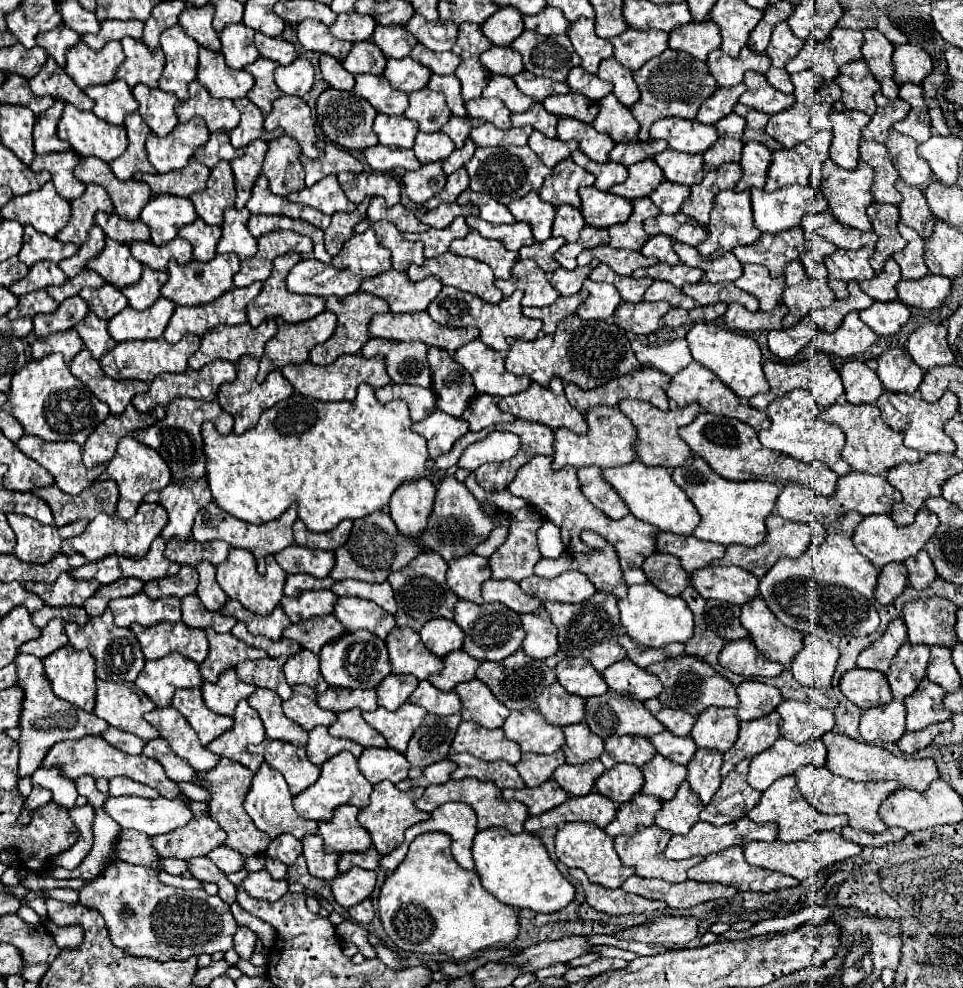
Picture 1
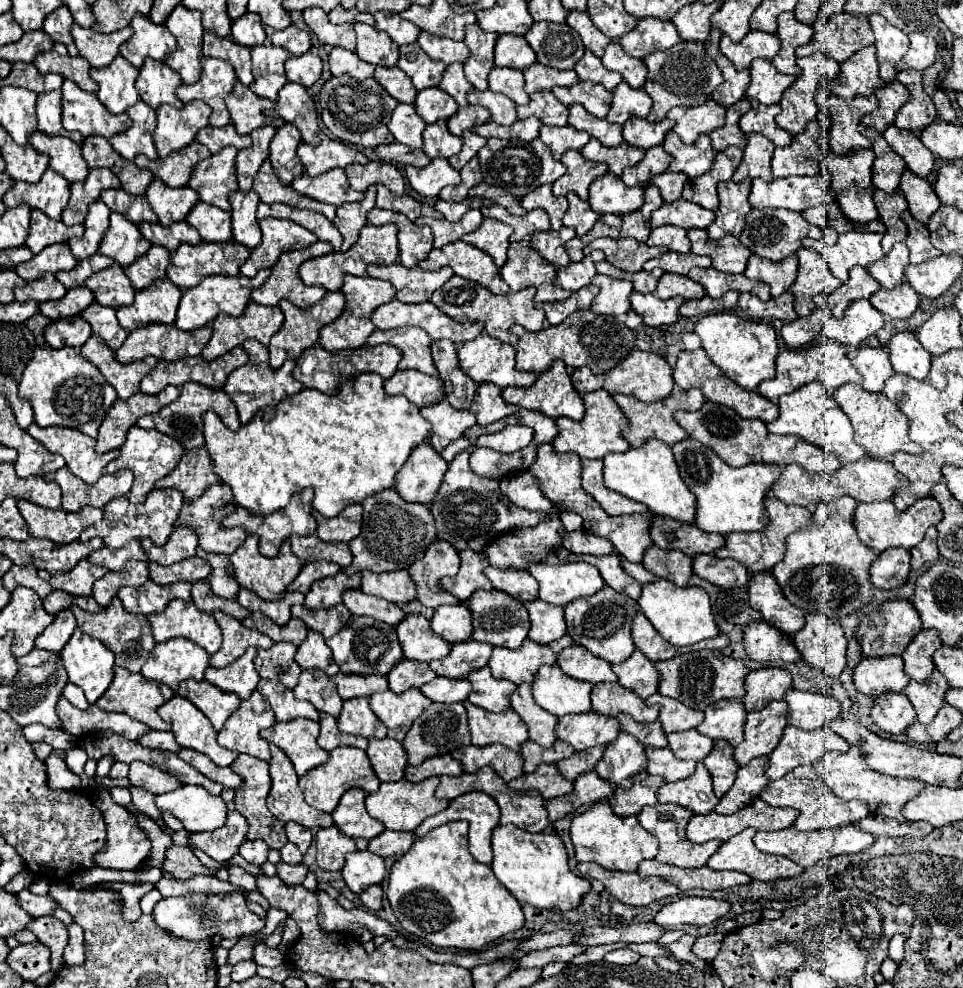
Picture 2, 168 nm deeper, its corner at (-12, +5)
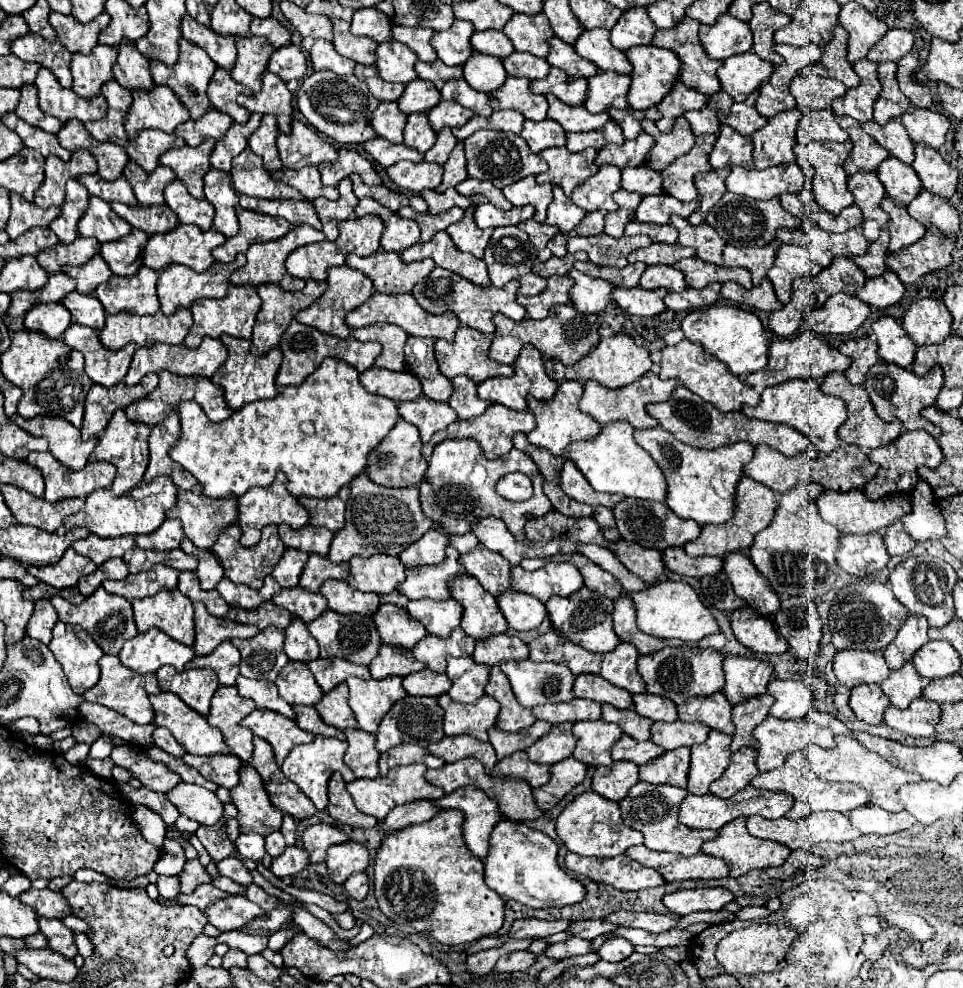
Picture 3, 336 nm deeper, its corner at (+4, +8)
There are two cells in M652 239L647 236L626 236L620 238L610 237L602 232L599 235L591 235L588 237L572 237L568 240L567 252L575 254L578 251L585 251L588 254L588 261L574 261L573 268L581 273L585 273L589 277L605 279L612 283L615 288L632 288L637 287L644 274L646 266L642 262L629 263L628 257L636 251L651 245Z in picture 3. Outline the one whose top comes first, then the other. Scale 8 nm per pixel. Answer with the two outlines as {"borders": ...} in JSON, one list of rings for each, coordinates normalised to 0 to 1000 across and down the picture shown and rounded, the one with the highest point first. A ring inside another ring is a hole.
{"borders":[[[[625,235],[611,240],[594,240],[590,243],[589,255],[597,257],[607,254],[611,262],[618,268],[648,271],[652,268],[652,260],[660,254],[676,248],[677,242],[672,239],[633,240]]],[[[596,264],[595,271],[612,280],[628,282],[639,291],[661,290],[671,269],[667,265],[653,266],[648,271],[618,268],[614,264]]]]}

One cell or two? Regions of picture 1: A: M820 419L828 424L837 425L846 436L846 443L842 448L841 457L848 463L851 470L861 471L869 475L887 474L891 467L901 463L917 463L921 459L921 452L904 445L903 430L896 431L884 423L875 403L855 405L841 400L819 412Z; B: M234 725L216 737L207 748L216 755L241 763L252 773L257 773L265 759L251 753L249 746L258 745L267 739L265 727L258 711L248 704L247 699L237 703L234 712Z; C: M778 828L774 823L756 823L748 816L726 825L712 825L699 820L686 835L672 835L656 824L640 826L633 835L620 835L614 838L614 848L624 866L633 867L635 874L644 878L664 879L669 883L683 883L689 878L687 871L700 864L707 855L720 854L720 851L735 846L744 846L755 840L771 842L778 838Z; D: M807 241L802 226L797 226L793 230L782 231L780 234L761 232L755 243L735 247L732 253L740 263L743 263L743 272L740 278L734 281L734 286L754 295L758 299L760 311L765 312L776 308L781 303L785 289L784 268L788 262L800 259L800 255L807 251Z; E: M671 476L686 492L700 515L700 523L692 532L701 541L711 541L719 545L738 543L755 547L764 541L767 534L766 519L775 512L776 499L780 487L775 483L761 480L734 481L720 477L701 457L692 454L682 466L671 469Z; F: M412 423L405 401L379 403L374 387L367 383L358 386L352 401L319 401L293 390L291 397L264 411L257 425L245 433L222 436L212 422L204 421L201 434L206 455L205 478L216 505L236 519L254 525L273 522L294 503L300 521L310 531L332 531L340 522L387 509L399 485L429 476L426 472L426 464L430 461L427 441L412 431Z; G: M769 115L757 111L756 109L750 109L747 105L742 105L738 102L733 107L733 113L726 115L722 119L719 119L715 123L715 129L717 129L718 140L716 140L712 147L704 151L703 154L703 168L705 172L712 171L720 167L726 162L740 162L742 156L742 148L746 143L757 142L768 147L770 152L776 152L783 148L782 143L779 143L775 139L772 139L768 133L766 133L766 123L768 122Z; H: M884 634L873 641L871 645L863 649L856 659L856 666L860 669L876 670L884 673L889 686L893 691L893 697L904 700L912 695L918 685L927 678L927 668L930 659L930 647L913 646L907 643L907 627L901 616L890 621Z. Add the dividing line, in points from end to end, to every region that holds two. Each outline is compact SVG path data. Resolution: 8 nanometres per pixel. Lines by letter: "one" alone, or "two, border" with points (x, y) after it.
A: one
B: one
C: two, border (672, 835), (667, 840), (663, 851), (668, 858), (681, 859), (695, 854), (704, 857)
D: two, border (743, 264), (760, 264), (772, 276), (782, 276)
E: one
F: one
G: two, border (733, 112), (737, 113), (744, 120), (745, 127), (740, 137), (744, 144)
H: two, border (906, 642), (897, 649), (891, 658), (887, 674)

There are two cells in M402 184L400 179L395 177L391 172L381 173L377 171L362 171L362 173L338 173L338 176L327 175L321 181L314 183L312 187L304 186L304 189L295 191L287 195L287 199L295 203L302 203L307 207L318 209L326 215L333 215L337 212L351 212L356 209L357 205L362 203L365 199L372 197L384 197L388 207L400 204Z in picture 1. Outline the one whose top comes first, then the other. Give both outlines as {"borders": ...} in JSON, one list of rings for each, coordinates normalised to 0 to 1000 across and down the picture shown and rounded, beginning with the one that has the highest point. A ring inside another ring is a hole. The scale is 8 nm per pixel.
{"borders":[[[[376,173],[376,175],[351,175],[351,184],[357,195],[370,209],[379,201],[399,199],[403,210],[415,206],[417,186],[406,174]]],[[[340,177],[333,183],[326,185],[324,189],[316,188],[316,191],[301,195],[298,201],[330,212],[342,219],[350,215],[364,215],[371,210],[359,199],[350,178],[347,177]]]]}

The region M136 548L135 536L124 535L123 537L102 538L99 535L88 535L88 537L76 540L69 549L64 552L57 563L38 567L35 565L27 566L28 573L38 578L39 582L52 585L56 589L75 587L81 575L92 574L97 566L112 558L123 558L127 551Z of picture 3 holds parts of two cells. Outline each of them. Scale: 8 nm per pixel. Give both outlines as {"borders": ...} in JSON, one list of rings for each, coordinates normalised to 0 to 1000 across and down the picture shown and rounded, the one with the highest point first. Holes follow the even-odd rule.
{"borders":[[[[94,540],[87,546],[79,547],[74,554],[80,561],[93,565],[100,573],[104,573],[112,566],[128,565],[132,558],[141,555],[141,550],[140,543],[106,545]]],[[[76,554],[70,556],[59,570],[45,574],[28,573],[29,580],[39,585],[40,589],[54,592],[58,596],[78,594],[84,582],[96,581],[100,576],[101,573],[93,565],[80,561]]]]}

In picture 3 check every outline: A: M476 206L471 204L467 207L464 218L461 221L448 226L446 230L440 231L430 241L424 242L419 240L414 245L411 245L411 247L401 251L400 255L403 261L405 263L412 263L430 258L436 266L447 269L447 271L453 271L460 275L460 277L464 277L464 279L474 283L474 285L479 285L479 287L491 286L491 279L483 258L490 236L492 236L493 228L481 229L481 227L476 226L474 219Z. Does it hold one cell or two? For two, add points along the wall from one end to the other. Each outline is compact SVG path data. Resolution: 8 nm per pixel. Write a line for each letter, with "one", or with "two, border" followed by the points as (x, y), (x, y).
A: two, border (446, 230), (451, 240), (461, 250), (482, 258)

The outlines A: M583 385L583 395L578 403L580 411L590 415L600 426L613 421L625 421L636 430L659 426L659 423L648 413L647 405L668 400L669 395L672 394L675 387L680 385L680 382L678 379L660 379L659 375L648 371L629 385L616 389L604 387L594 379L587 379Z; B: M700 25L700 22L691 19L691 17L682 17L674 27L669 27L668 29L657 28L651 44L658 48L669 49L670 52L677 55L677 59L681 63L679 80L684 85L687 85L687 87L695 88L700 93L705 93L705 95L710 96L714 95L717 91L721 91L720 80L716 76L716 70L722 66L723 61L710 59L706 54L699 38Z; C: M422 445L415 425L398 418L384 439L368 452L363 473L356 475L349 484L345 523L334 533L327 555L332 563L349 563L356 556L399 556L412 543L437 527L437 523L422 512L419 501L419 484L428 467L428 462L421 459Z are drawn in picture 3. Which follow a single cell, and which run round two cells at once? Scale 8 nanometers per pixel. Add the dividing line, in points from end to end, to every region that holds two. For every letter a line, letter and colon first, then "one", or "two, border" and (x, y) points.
A: one
B: one
C: two, border (363, 471), (377, 484), (396, 488), (418, 486)

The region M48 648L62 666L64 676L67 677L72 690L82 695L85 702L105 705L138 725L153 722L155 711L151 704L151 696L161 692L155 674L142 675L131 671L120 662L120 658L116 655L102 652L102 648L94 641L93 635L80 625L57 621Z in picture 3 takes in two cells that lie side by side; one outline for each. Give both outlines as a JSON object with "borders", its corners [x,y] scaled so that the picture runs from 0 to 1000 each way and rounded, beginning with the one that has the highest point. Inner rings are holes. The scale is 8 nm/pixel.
{"borders":[[[[59,629],[50,656],[64,674],[71,692],[81,703],[102,692],[105,680],[103,667],[109,661],[86,635]]],[[[109,662],[103,667],[104,683],[102,692],[86,701],[88,711],[103,712],[114,718],[118,718],[125,724],[133,726],[135,730],[143,734],[158,732],[161,725],[160,717],[157,713],[158,702],[167,700],[164,694],[163,685],[158,681],[141,681],[125,670],[120,663]]]]}

